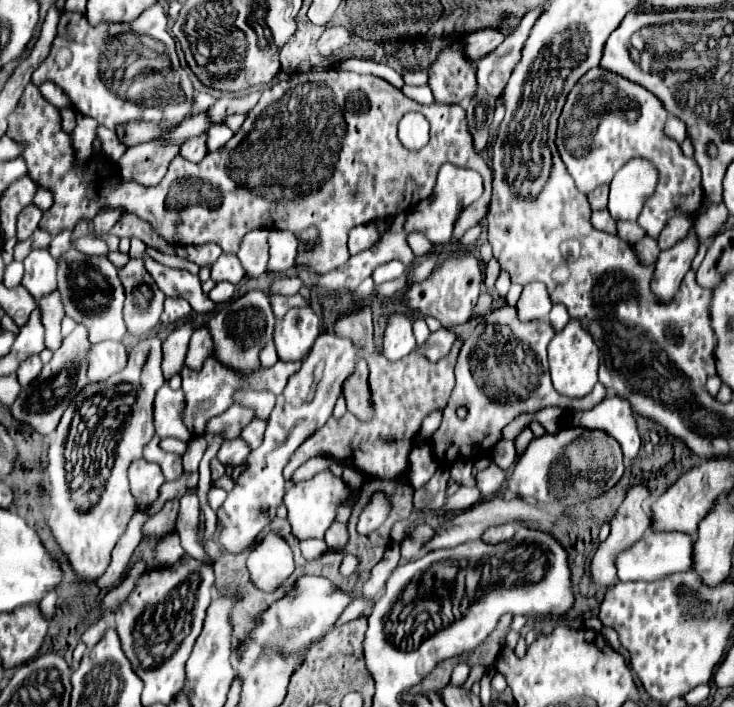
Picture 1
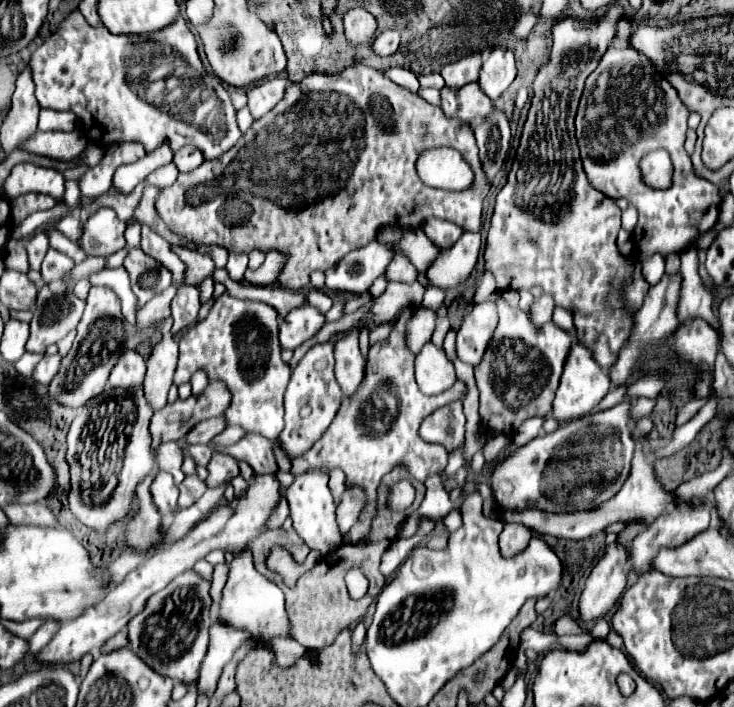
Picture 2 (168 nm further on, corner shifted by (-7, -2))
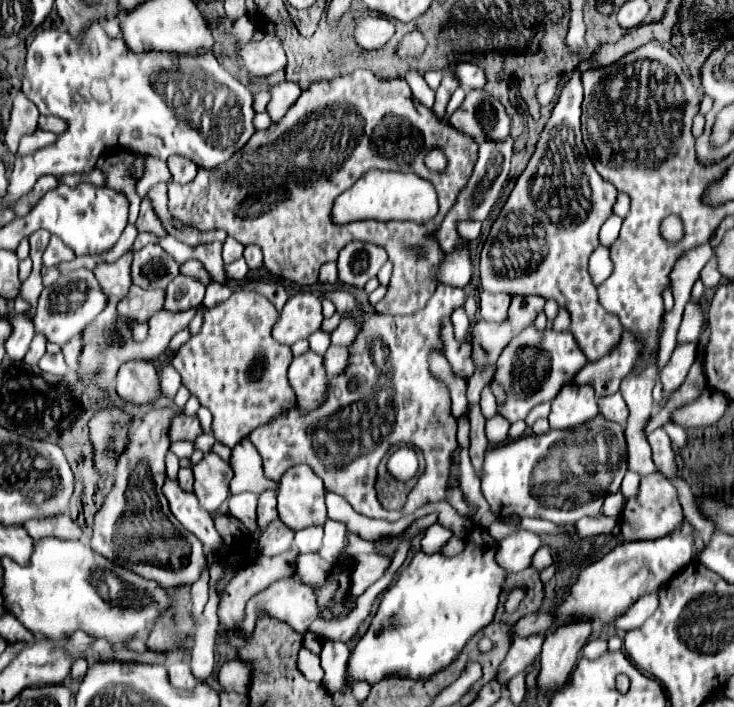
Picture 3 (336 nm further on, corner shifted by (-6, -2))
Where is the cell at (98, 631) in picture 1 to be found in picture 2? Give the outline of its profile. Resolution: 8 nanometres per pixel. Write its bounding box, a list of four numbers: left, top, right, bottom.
[101,630,129,652]

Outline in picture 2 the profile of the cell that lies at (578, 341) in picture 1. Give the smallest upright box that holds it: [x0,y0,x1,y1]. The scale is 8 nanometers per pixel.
[551,342,609,424]

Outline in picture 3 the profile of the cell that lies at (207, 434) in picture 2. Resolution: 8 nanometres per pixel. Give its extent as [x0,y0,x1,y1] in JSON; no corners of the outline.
[170,414,202,440]

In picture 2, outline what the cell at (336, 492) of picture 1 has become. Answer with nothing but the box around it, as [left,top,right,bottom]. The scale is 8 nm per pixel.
[285,472,343,556]

